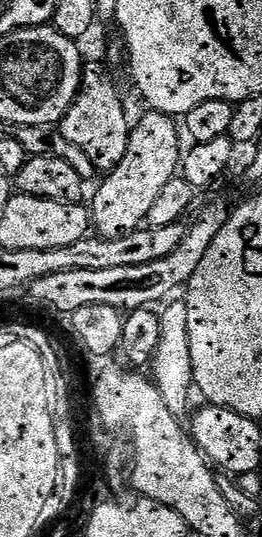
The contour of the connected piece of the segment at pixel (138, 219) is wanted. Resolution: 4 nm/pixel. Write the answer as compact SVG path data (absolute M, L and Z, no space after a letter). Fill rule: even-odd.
M146 110L146 113L144 113L143 116L139 118L139 120L135 119L133 121L130 130L130 137L128 138L128 150L124 154L124 158L120 158L120 166L113 168L113 170L111 170L105 179L103 179L106 181L104 181L103 184L99 186L98 193L96 193L94 196L94 204L92 203L92 228L99 237L118 237L128 235L129 232L142 228L143 225L147 223L146 215L148 215L149 212L153 213L155 211L160 194L164 190L164 186L168 186L171 180L175 179L176 173L180 168L180 148L178 152L178 132L180 136L180 128L179 125L177 128L177 126L174 124L177 124L175 117L166 116L162 112L156 112L153 110Z

